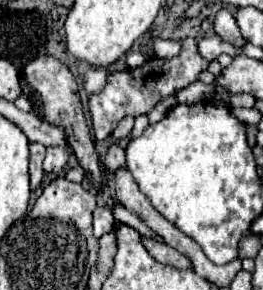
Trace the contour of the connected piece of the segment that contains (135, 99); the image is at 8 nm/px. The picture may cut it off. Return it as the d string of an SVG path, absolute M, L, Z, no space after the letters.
M184 39L182 51L178 57L172 57L172 59L152 57L142 67L134 67L134 69L128 67L122 71L112 71L106 79L104 89L100 93L90 93L90 97L88 97L88 111L92 117L92 129L94 129L96 141L108 139L124 117L148 115L162 99L166 99L166 97L178 93L180 89L184 89L186 85L194 83L206 67L208 67L208 61L198 53L196 39Z

